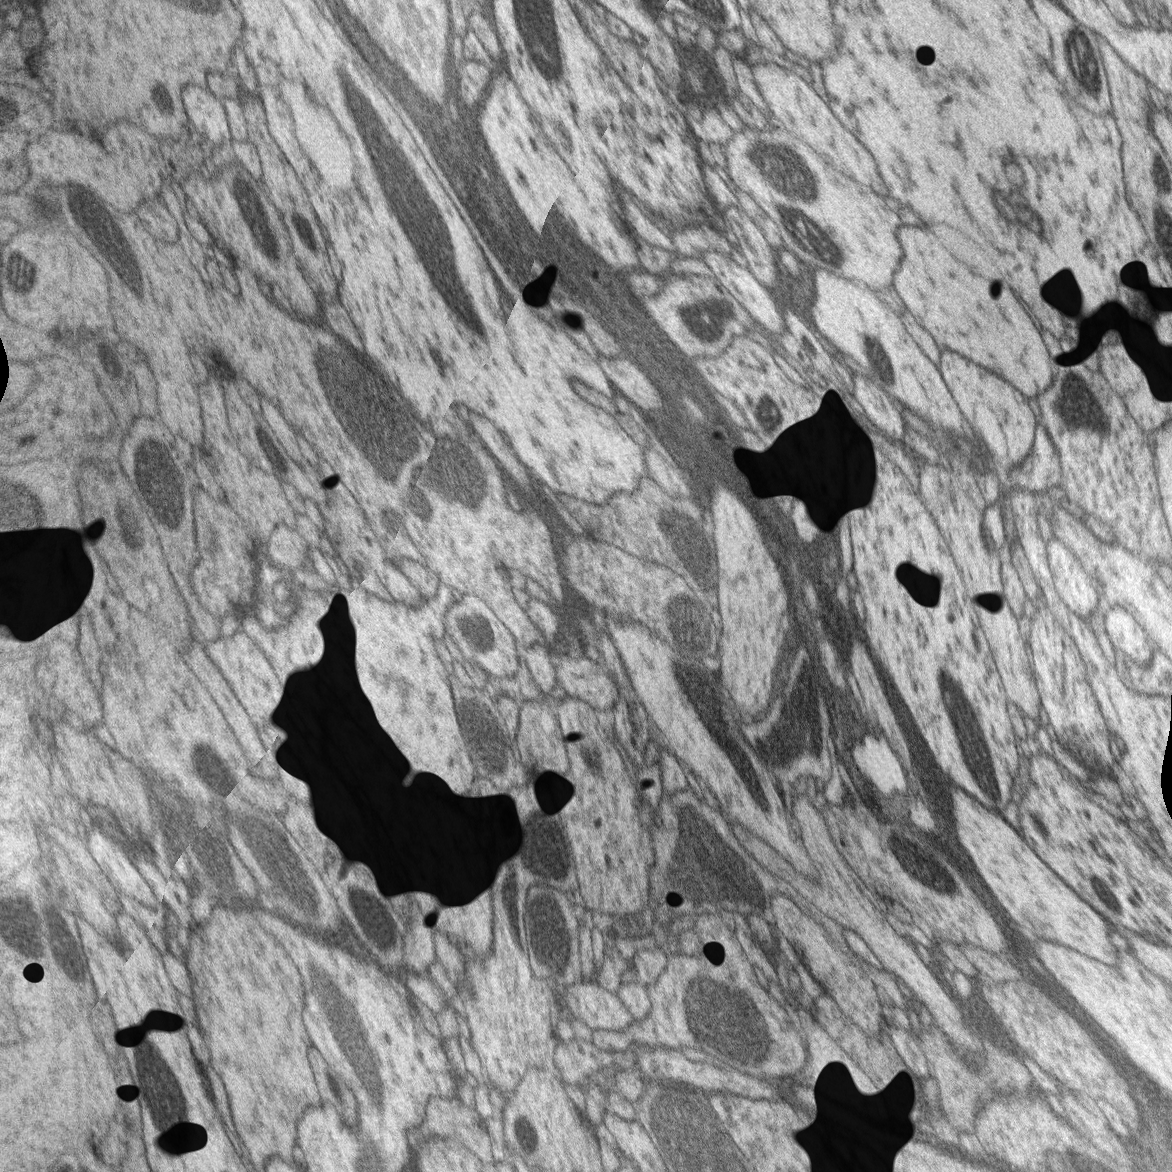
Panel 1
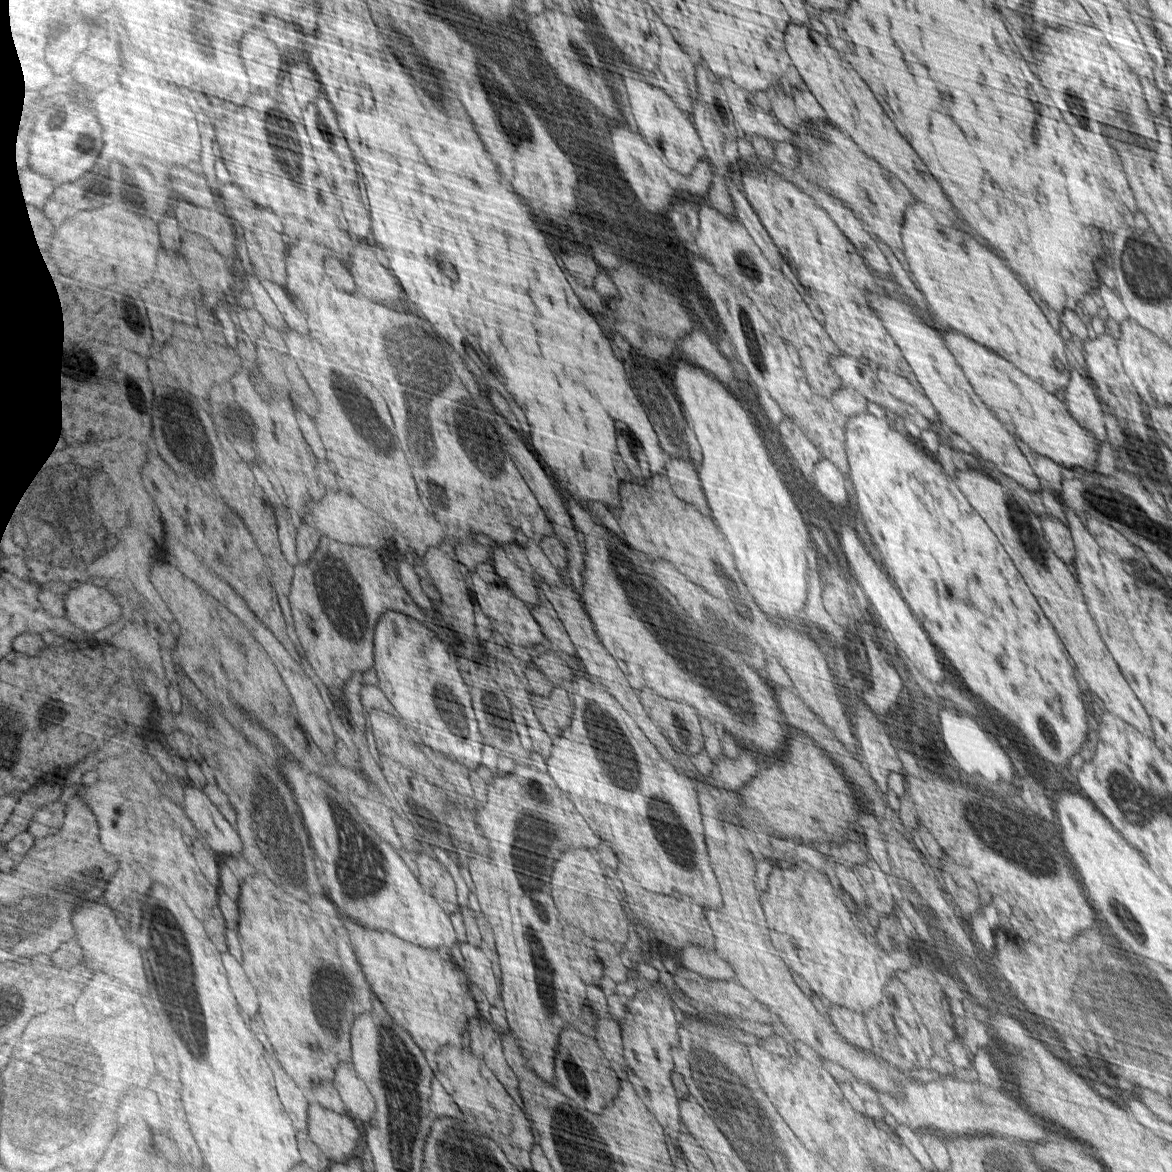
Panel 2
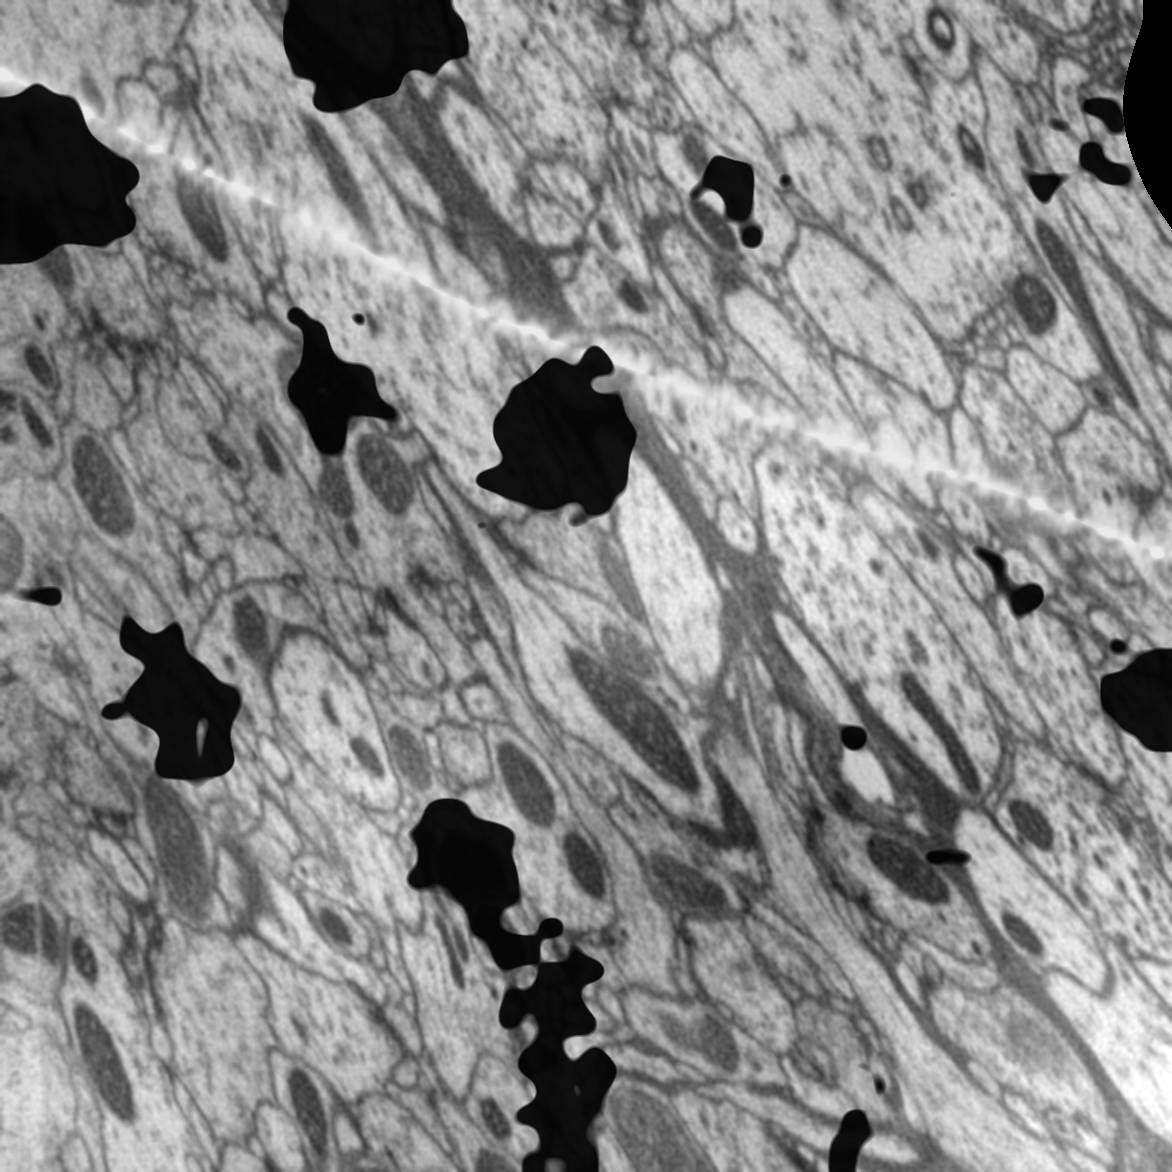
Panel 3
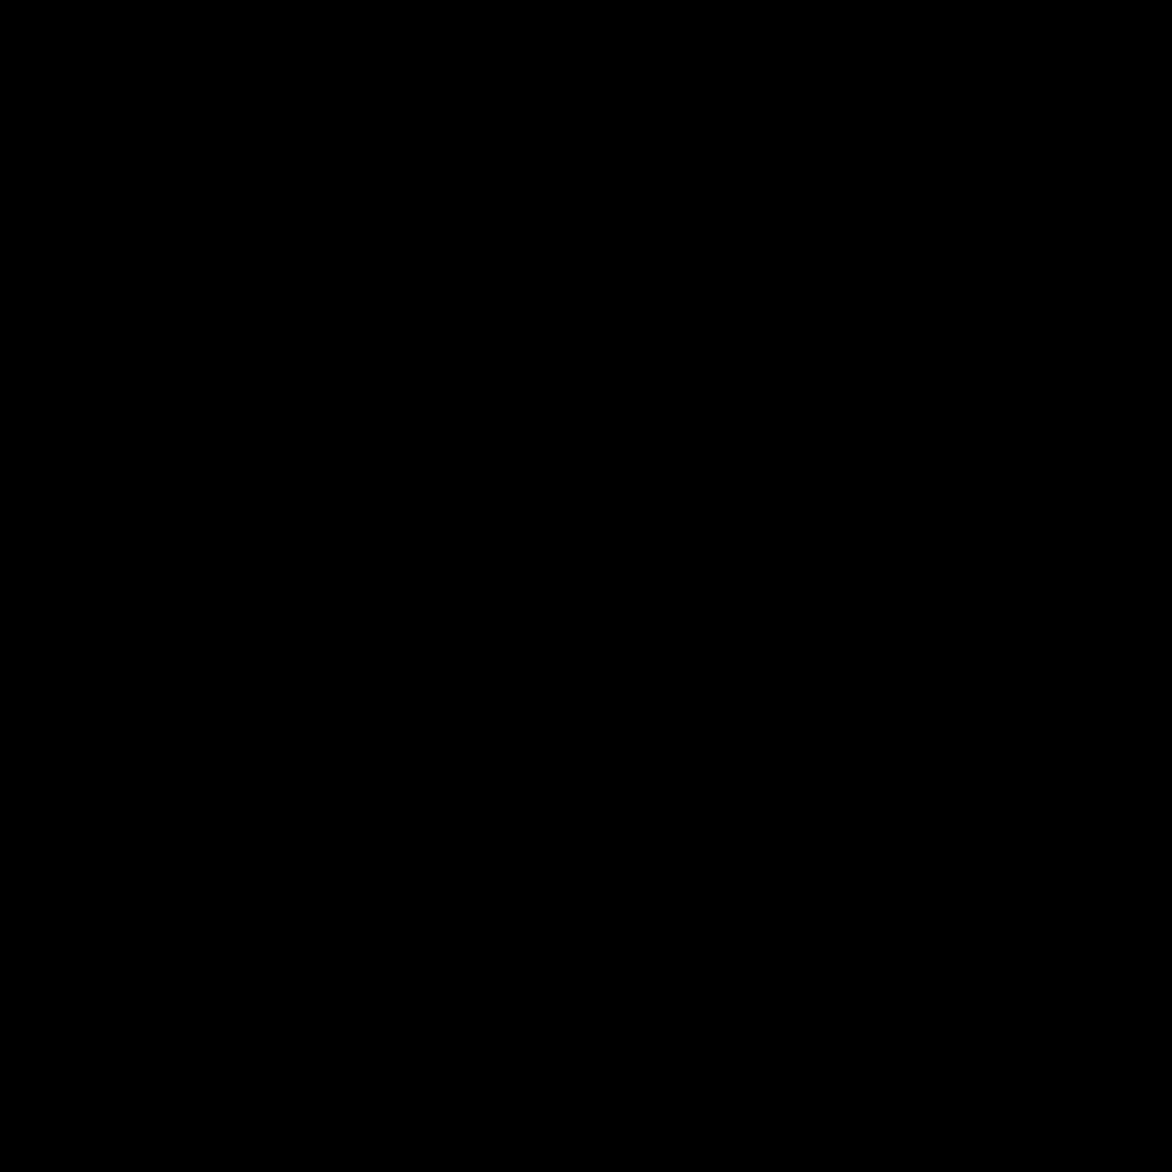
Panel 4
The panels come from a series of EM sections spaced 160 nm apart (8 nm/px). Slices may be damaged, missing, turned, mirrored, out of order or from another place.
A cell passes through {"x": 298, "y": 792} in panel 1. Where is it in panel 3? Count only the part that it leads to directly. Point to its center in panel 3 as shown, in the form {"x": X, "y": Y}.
{"x": 244, "y": 792}

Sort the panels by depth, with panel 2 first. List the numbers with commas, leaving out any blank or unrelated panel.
2, 3, 1

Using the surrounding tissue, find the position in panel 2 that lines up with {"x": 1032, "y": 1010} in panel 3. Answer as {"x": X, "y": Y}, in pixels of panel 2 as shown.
{"x": 1125, "y": 990}

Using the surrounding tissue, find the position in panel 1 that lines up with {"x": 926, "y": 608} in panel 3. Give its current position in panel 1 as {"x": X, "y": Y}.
{"x": 960, "y": 592}

